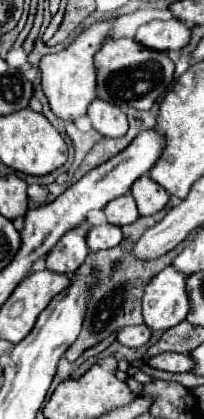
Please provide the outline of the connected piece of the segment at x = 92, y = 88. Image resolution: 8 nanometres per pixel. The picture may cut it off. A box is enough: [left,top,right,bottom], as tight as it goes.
[40,19,114,121]

